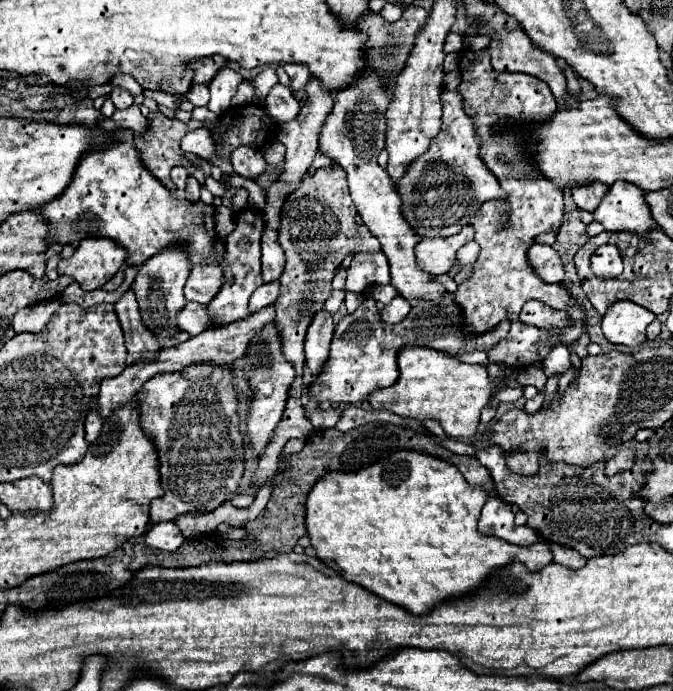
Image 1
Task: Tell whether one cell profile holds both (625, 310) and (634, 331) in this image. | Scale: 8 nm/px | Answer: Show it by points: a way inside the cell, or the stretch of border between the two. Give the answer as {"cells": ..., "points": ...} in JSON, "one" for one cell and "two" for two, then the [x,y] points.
{"cells":"one","points":[[626,322]]}

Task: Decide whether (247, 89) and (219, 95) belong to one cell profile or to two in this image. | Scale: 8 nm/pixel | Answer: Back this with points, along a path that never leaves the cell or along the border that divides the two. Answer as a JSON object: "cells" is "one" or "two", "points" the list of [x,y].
{"cells":"two","points":[[231,106],[232,97],[236,94],[237,88],[240,86],[240,83],[242,83],[243,80]]}

